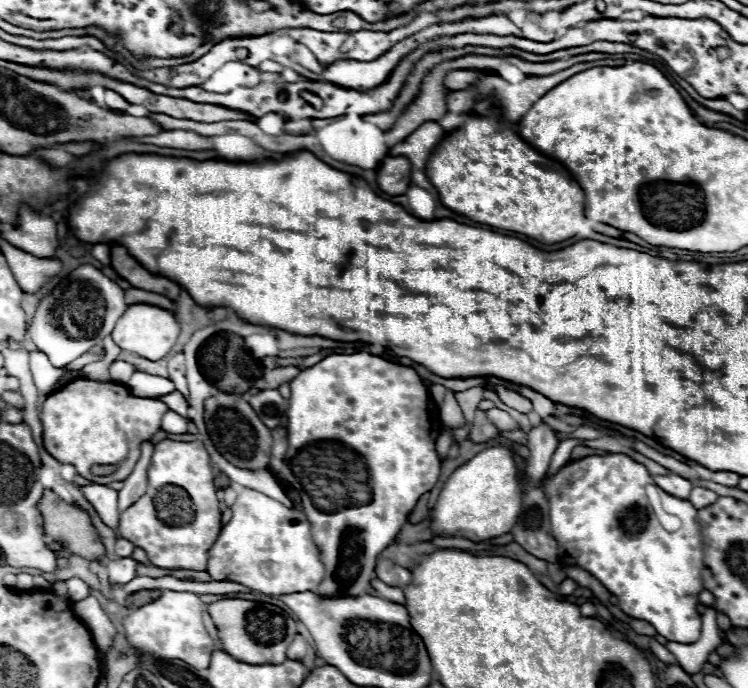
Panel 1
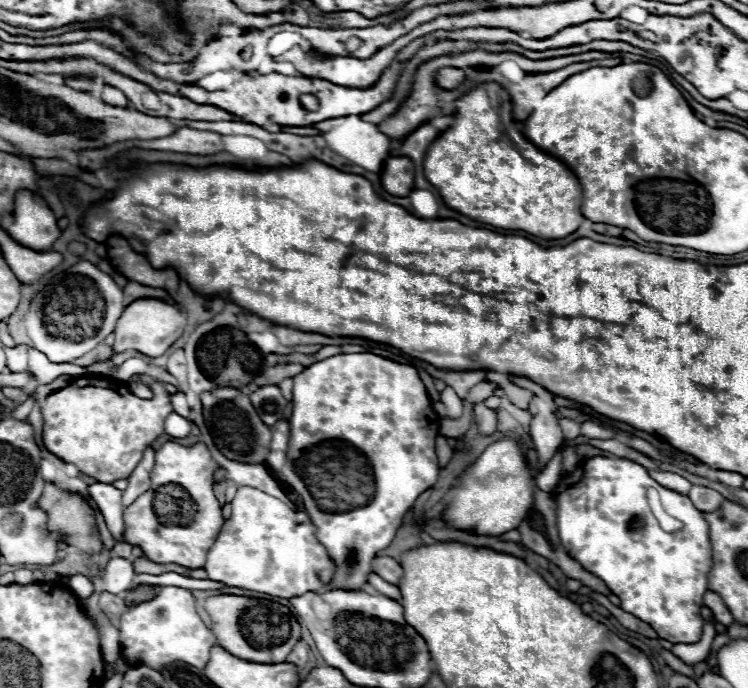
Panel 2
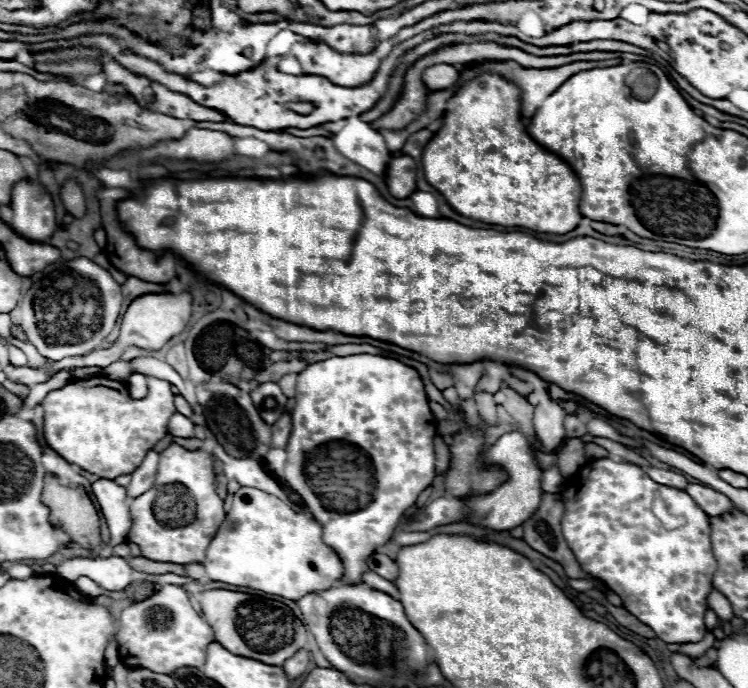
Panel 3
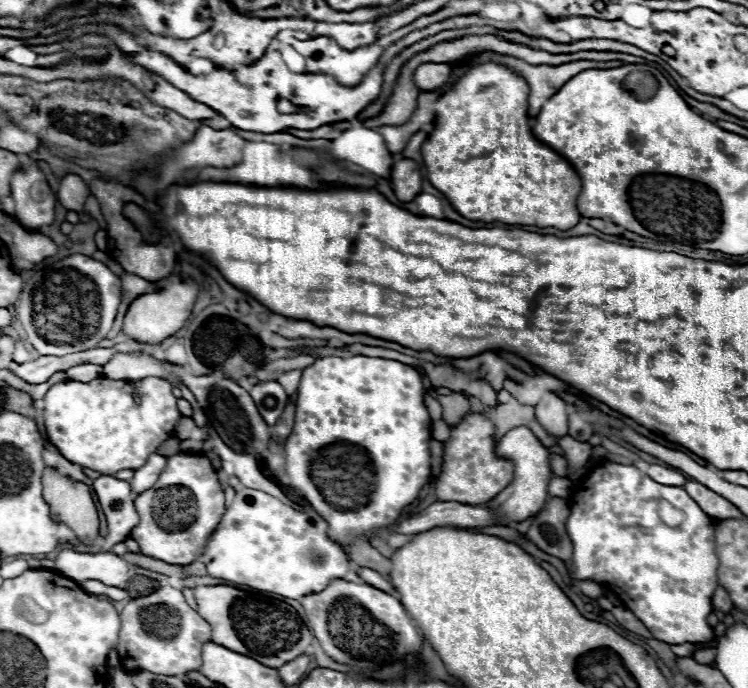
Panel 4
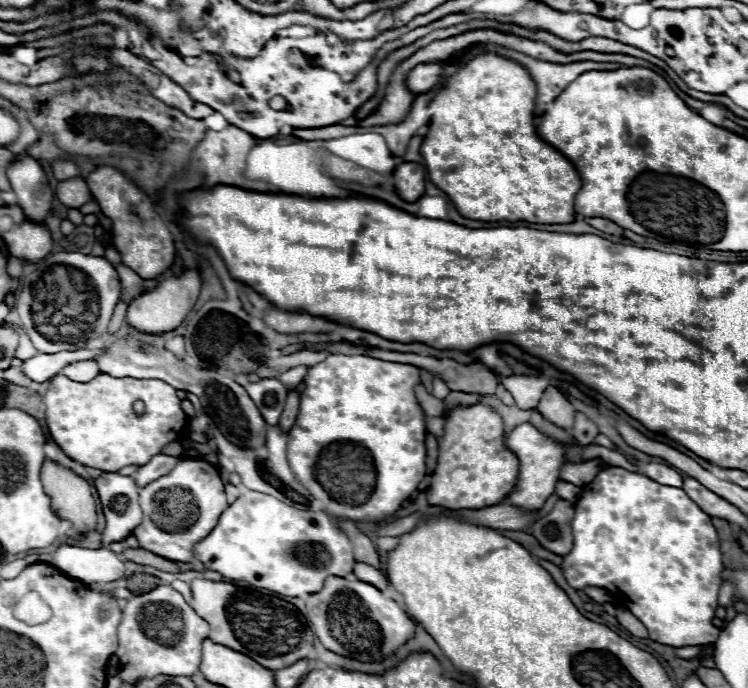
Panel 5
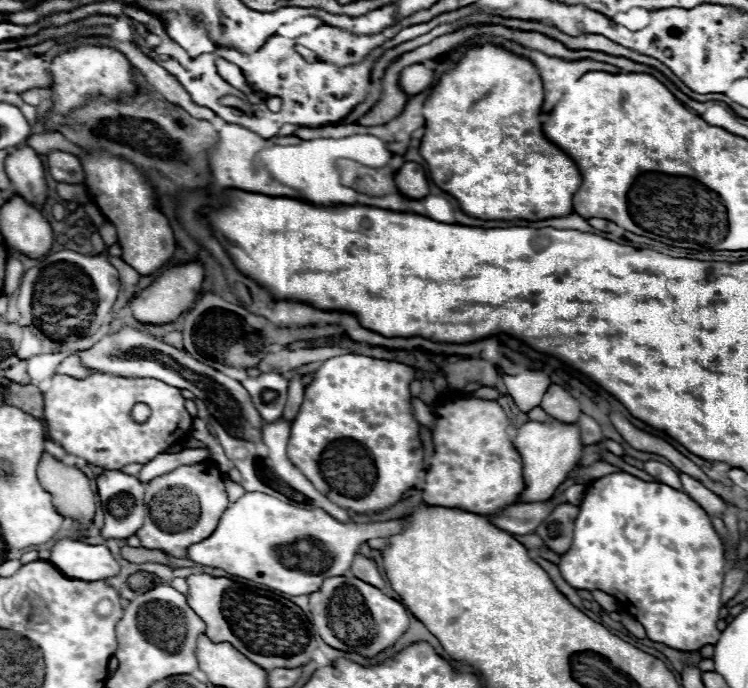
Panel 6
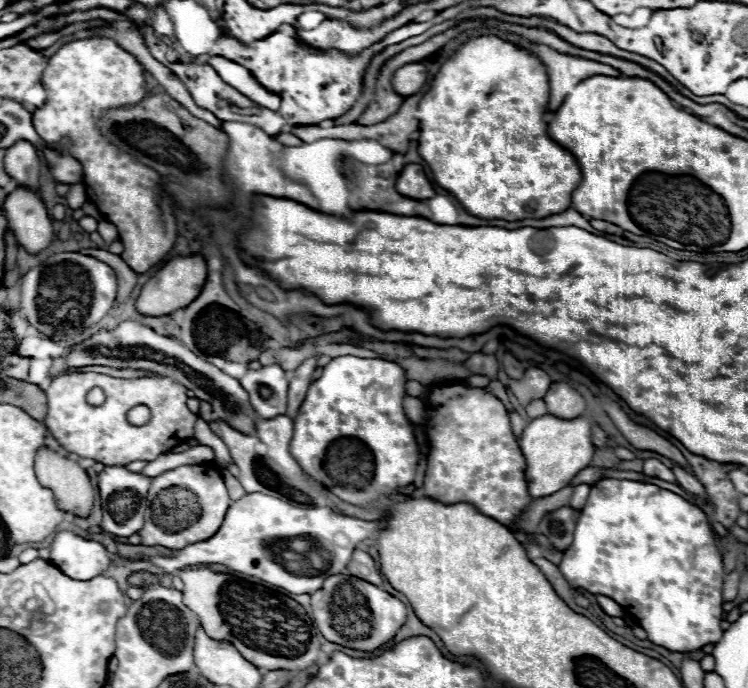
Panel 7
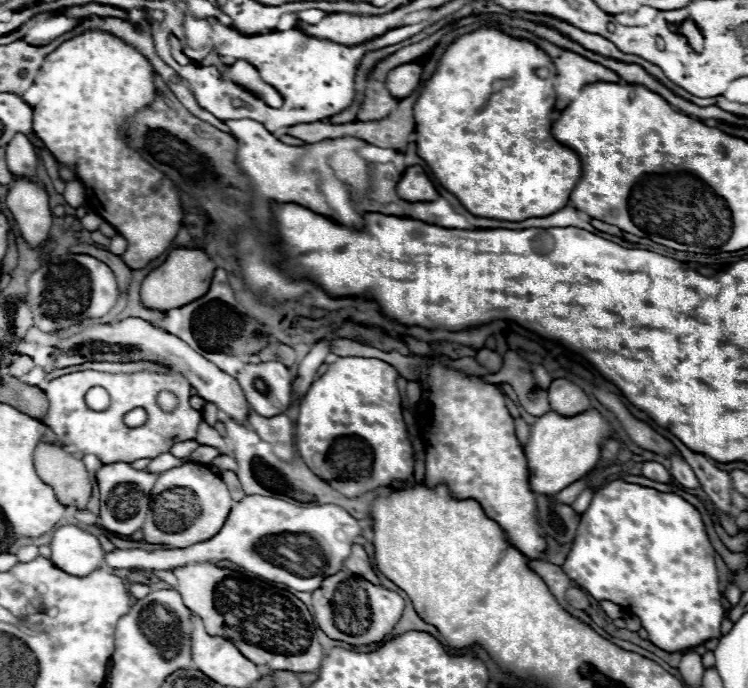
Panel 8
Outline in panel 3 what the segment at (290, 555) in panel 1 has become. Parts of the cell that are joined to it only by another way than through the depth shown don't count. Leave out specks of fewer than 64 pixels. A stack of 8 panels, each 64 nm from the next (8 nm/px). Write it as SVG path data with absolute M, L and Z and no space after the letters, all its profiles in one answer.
M242 486L234 494L232 510L206 550L204 568L210 580L298 600L304 594L328 590L342 576L338 554L320 536L322 526L312 514L294 512L280 498Z

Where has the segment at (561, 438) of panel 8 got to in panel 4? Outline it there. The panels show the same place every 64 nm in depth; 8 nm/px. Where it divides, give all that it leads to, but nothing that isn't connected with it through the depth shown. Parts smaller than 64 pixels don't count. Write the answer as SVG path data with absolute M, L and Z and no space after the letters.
M524 426L520 428L514 428L510 432L506 432L498 444L496 444L496 456L498 458L506 458L514 464L514 480L500 492L496 494L496 498L492 498L492 502L486 502L482 506L488 506L490 510L496 512L496 518L500 522L500 526L504 526L504 522L512 522L512 524L518 524L530 516L534 516L546 502L548 498L548 480L552 476L552 470L550 470L550 450L544 448L540 444L540 440Z

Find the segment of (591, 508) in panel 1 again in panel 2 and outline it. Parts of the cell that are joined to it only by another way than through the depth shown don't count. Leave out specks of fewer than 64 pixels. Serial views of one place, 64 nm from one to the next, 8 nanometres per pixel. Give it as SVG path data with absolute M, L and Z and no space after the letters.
M594 456L582 460L574 472L562 474L558 486L552 490L556 500L556 526L564 550L582 564L584 570L598 576L606 586L620 598L620 608L646 624L650 624L660 638L668 642L698 642L702 634L704 618L700 616L702 596L708 590L706 574L712 566L710 558L710 540L708 524L702 518L702 512L696 510L688 496L672 492L680 498L682 504L682 522L684 528L676 532L664 532L654 518L646 490L666 490L656 484L648 470L628 458L604 458Z

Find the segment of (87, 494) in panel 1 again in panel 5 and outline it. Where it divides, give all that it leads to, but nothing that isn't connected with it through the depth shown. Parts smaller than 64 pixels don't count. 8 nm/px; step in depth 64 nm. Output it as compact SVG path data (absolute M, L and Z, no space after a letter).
M104 472L94 480L98 498L106 516L106 530L102 534L102 546L122 542L142 522L142 510L138 506L138 486L130 476L116 472Z

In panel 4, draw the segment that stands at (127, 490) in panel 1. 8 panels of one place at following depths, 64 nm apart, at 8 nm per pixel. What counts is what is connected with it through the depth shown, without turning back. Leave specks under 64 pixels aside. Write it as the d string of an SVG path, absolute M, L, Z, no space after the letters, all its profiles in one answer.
M152 454L144 466L140 466L138 470L134 470L134 478L130 480L132 482L132 492L134 494L140 494L148 488L152 488L160 476L160 472L164 470L166 466L166 458L160 456L160 454Z

